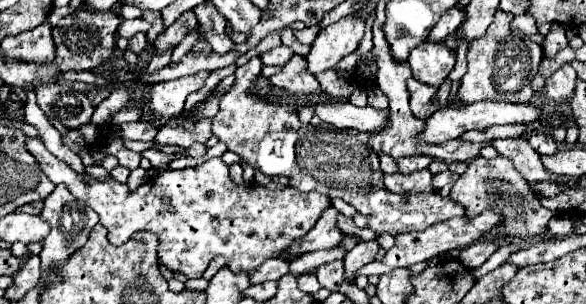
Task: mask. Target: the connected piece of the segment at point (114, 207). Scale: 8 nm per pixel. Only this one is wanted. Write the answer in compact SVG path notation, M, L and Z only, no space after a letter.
M28 138L26 148L38 160L40 168L50 178L50 182L66 184L68 190L78 200L84 200L100 216L100 224L108 230L110 244L120 246L134 232L140 232L140 230L154 232L154 234L158 234L158 240L160 240L160 246L158 246L160 264L170 268L172 272L182 272L188 278L202 276L204 270L208 268L210 260L214 260L216 256L224 256L228 260L228 268L236 274L252 272L268 258L280 258L280 256L288 258L288 248L294 244L294 238L306 236L306 232L314 226L314 222L322 216L322 212L328 206L332 206L332 200L326 198L324 194L300 192L300 190L294 190L292 186L276 188L276 190L266 190L264 186L258 186L258 184L238 186L232 182L232 178L228 174L228 166L222 162L222 158L206 160L204 164L194 166L194 168L162 172L158 176L148 178L136 190L130 190L126 184L122 184L114 178L96 180L90 174L74 172L66 162L58 160L54 154L50 154L40 138Z

